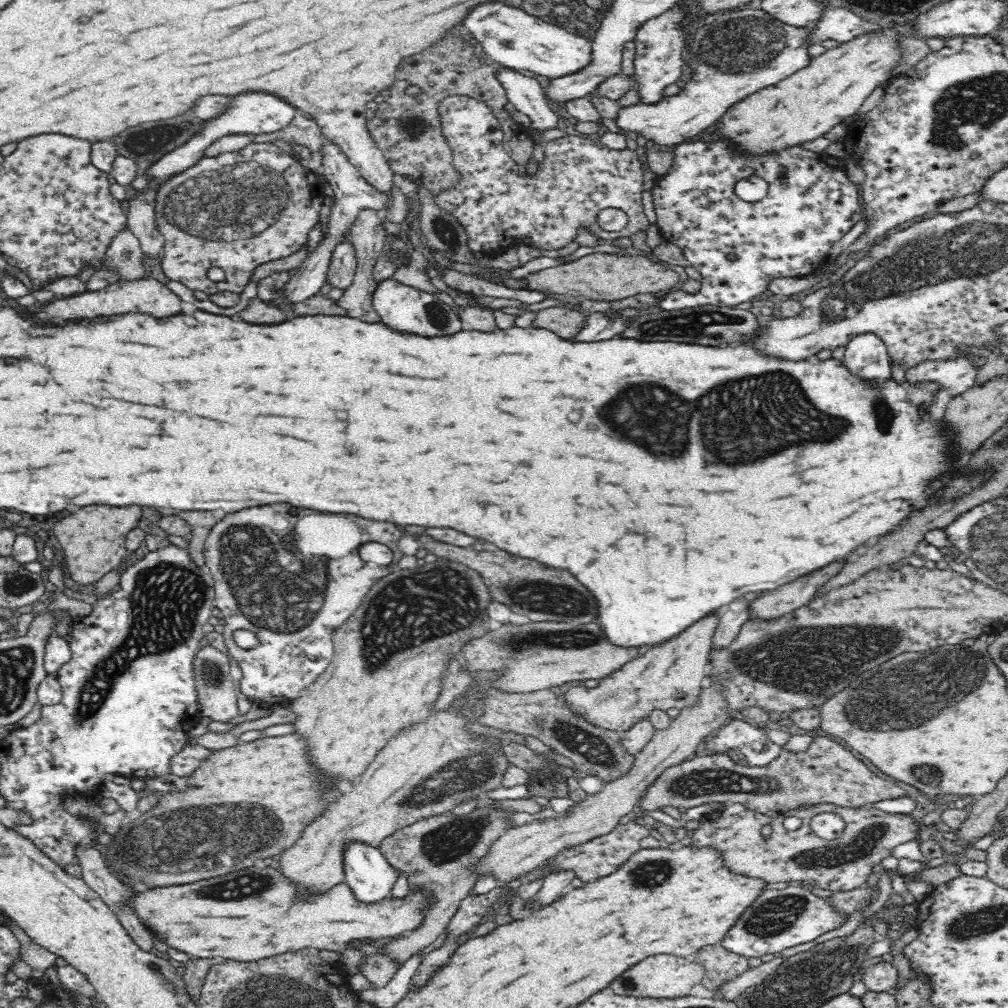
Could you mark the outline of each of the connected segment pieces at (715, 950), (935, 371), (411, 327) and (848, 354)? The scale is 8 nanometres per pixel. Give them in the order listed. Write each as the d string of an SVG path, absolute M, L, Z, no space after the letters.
M722 944L702 947L693 959L705 968L701 984L720 997L717 986L728 979L736 978L749 968L748 958L724 948Z
M958 353L957 355L954 355L953 357L950 357L949 359L926 359L923 360L922 362L919 362L918 364L915 364L914 366L908 367L906 370L906 380L910 382L916 382L916 381L922 381L922 380L932 380L936 382L940 382L943 385L943 390L947 391L950 396L956 396L959 394L962 394L963 392L966 392L968 389L973 388L974 382L976 382L975 378L978 376L978 372L980 372L981 367L986 367L986 366L980 366L976 361L972 361L972 355L970 353Z
M394 276L377 282L372 295L372 305L381 317L382 323L398 330L420 332L422 336L440 336L460 330L460 317L457 316L450 301L442 302L430 293L425 294L417 288L402 283Z
M871 332L857 334L845 344L844 363L864 380L883 381L892 376L886 343Z

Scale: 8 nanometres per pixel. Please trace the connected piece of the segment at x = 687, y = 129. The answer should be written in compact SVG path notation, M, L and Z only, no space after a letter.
M740 10L728 14L710 14L706 22L700 24L690 40L686 62L691 64L690 80L678 94L664 96L653 103L638 103L618 108L615 118L618 127L624 132L644 136L649 142L654 142L662 148L674 148L678 143L706 133L717 123L730 108L755 92L763 91L778 84L781 80L790 78L792 74L804 68L812 57L808 53L806 38L810 26L806 28L789 27L787 24L774 20L763 10Z

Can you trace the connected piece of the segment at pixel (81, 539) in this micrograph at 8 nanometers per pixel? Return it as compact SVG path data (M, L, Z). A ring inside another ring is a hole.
M86 506L68 514L54 524L54 536L64 553L64 568L74 581L85 586L94 586L105 574L118 568L128 555L125 540L128 532L138 528L142 518L140 506L112 508L112 506Z

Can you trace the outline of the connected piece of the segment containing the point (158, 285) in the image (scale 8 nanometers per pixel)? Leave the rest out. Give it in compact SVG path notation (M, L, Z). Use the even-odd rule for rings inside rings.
M141 277L140 280L119 280L106 288L95 291L86 291L84 293L74 295L74 298L66 297L66 300L56 300L52 304L42 306L40 310L36 310L34 314L40 320L56 320L56 324L62 324L64 320L70 318L94 318L94 316L108 316L108 314L122 314L122 312L152 312L154 316L170 316L182 310L182 299L175 292L172 292L166 285L154 278Z

